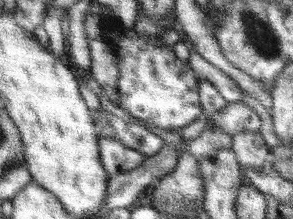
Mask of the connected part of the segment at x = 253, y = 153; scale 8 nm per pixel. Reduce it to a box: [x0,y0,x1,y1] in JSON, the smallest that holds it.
[231,132,270,169]

